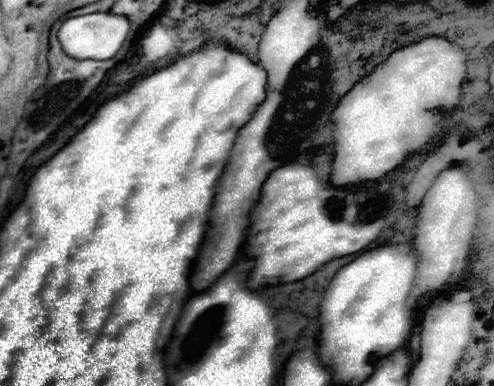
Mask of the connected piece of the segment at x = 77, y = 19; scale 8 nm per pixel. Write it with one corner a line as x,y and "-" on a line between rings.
94,12
94,14
74,16
74,18
64,20
60,30
58,30
58,40
64,48
64,52
72,58
108,60
108,58
114,58
118,54
118,50
122,48
126,36
128,36
128,30
130,30
128,18
112,14
112,12

